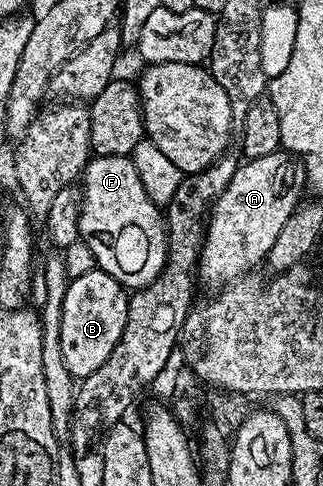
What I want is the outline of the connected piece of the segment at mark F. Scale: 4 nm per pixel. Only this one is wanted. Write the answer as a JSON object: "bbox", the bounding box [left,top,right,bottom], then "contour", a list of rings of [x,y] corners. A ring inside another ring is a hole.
{"bbox":[79,156,167,292],"contour":[[[95,156],[88,161],[87,168],[81,175],[79,211],[79,236],[85,244],[89,244],[98,269],[113,276],[113,280],[117,280],[131,292],[157,280],[157,276],[163,271],[163,265],[167,262],[165,214],[149,196],[149,192],[145,192],[145,184],[141,184],[141,176],[137,176],[137,168],[132,164],[130,157]]]}

